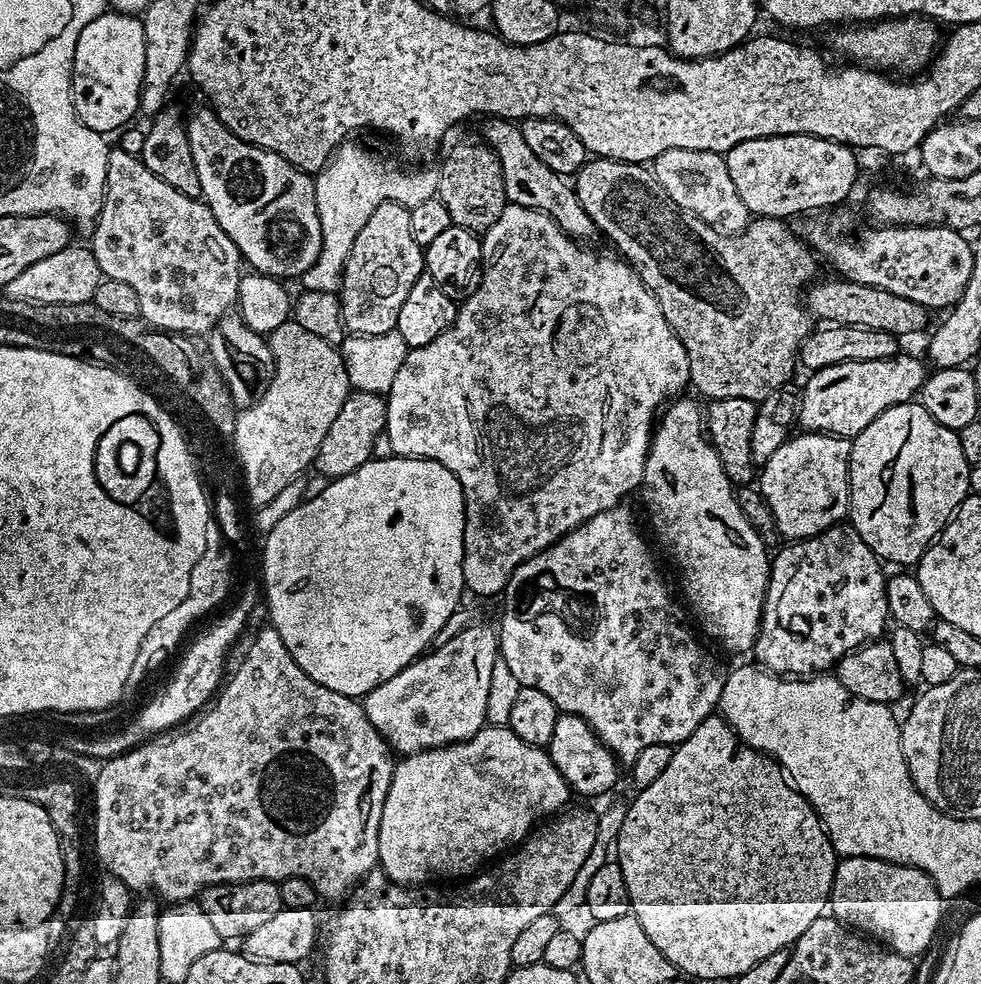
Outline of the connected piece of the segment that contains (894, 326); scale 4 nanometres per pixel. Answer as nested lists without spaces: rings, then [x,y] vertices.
[[[817,279],[806,292],[807,311],[815,319],[817,316],[818,319],[824,320],[820,322],[842,327],[868,328],[870,331],[884,331],[897,338],[912,336],[915,332],[922,331],[928,324],[929,309],[918,302],[910,302],[910,298],[902,298],[902,294],[890,294],[890,290],[882,290],[878,286],[866,286],[862,282],[853,280],[832,279],[836,280],[818,281]]]

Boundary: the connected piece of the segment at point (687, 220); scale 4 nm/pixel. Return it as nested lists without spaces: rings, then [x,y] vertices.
[[[589,159],[574,176],[574,191],[578,194],[578,202],[582,202],[582,210],[586,210],[586,214],[590,214],[590,218],[596,223],[597,229],[601,233],[605,232],[616,243],[615,251],[636,271],[638,278],[650,290],[652,299],[658,302],[666,322],[670,322],[670,326],[676,331],[676,336],[682,342],[684,353],[690,362],[690,384],[693,389],[696,387],[702,395],[708,396],[709,401],[722,398],[746,398],[763,402],[771,392],[778,391],[791,378],[792,371],[798,368],[800,346],[810,333],[810,326],[808,326],[810,316],[802,303],[802,289],[813,279],[812,260],[814,261],[814,256],[803,239],[797,235],[795,237],[784,225],[787,223],[783,219],[774,216],[752,218],[745,223],[739,234],[725,234],[709,224],[707,219],[700,217],[699,220],[696,216],[683,216],[679,212],[679,210],[681,211],[679,207],[672,208],[672,200],[668,197],[671,196],[669,189],[656,181],[655,176],[647,167],[627,164],[621,160]]]

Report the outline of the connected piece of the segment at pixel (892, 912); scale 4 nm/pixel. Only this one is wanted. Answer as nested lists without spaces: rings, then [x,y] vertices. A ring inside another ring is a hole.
[[[868,856],[843,857],[836,865],[829,896],[831,915],[903,956],[919,957],[933,945],[933,936],[942,918],[942,906],[943,899],[933,880],[917,868]]]

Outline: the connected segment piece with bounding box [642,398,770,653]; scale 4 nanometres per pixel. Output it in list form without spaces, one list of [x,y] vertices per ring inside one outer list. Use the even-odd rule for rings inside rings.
[[[673,399],[663,409],[662,419],[648,447],[642,485],[648,520],[661,546],[668,548],[669,554],[676,559],[684,575],[684,592],[693,610],[704,619],[709,634],[728,652],[751,653],[760,632],[764,595],[768,589],[770,552],[760,533],[750,526],[746,514],[742,514],[742,506],[738,506],[736,488],[722,466],[716,447],[706,435],[705,413],[694,401],[684,399]]]

